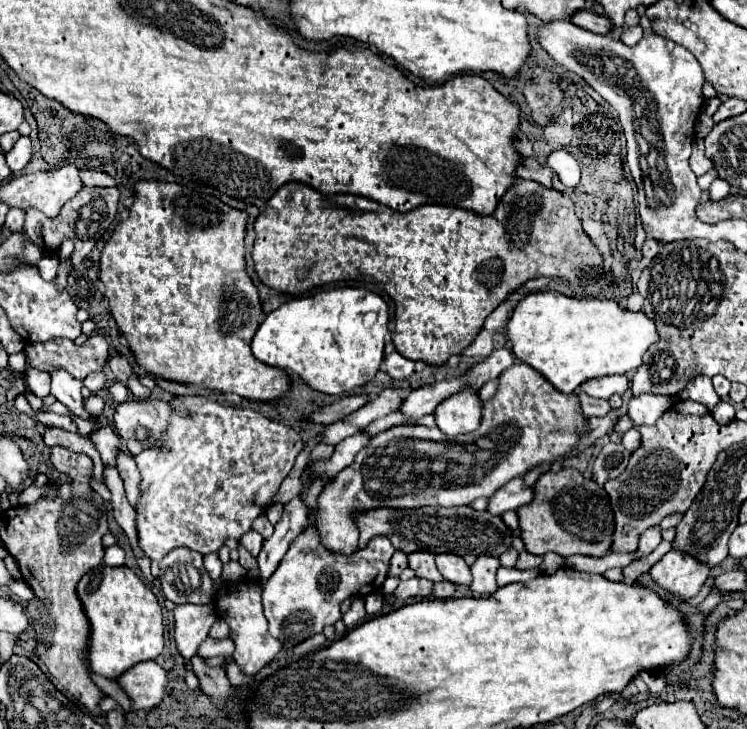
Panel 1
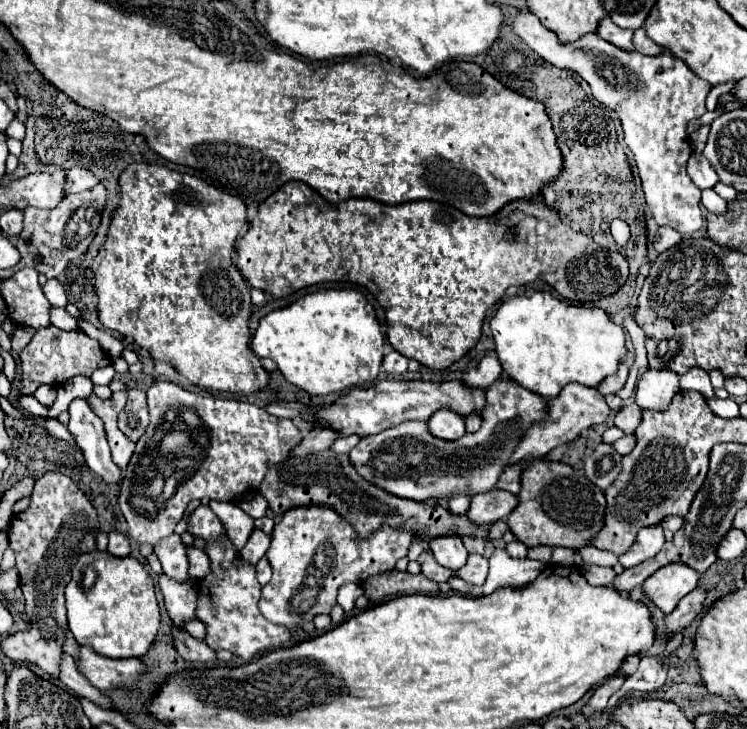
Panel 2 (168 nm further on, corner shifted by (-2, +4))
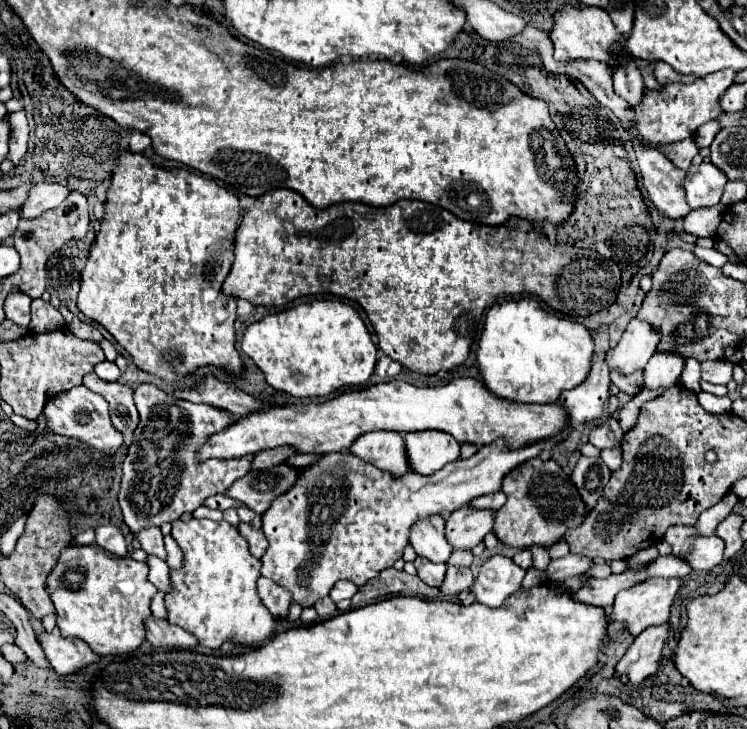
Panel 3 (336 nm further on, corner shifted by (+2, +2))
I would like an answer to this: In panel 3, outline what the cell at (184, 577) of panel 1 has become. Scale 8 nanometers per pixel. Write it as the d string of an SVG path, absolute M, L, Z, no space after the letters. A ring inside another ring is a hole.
M147 527L147 529L141 529L139 533L135 533L135 539L141 543L141 549L151 553L151 555L157 555L161 559L165 559L165 547L163 547L163 535L161 535L161 529L159 527Z

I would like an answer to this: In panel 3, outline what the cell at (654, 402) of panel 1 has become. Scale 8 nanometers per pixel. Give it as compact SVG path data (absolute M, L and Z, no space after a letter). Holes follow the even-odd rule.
M657 351L645 365L645 387L647 389L657 389L657 387L669 389L671 385L677 383L677 377L681 375L683 367L685 367L685 359L679 357L677 353Z

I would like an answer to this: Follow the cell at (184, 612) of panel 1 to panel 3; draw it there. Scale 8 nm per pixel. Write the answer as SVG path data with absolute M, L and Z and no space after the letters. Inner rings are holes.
M147 555L145 559L147 567L149 567L149 581L163 593L167 593L171 589L171 579L169 579L169 567L163 559L159 557L151 557Z

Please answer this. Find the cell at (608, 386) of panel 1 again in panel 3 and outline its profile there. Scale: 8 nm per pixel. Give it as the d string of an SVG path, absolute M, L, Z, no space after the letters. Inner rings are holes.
M633 317L619 345L607 351L607 365L609 369L619 369L623 373L644 369L649 357L655 353L657 345L659 345L659 331L651 327L651 323Z

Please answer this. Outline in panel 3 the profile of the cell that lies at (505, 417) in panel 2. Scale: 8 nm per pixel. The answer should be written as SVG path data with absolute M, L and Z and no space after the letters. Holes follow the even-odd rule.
M391 431L365 433L363 437L357 437L357 441L349 447L349 451L361 457L363 461L371 461L371 465L387 469L395 475L409 471L403 433Z

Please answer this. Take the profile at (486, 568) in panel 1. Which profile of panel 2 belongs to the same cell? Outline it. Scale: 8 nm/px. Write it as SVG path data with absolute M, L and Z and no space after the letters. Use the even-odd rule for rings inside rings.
M469 555L467 559L467 565L461 567L459 571L455 571L457 577L465 579L467 583L473 583L473 585L483 585L485 579L487 579L487 565L489 561L483 557L483 555Z

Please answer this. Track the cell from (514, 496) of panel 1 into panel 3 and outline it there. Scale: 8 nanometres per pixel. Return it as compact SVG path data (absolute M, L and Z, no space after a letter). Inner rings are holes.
M471 505L459 507L447 517L447 541L453 549L473 549L493 529L493 515L493 511L477 511Z

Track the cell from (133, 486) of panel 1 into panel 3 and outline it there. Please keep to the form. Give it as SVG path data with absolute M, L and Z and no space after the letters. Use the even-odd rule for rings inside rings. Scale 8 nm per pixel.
M79 385L77 389L71 389L67 393L59 393L59 395L51 397L51 401L47 401L45 411L43 411L43 415L45 415L45 431L85 441L87 445L91 445L93 449L97 449L97 451L101 451L105 455L115 453L123 445L123 435L113 427L107 407L109 405L107 405L107 401L103 397L89 391L87 387Z

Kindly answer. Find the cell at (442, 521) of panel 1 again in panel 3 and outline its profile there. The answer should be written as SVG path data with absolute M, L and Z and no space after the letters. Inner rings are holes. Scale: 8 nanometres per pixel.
M275 465L265 471L251 471L247 473L247 477L235 481L235 485L231 485L225 495L241 501L245 507L261 515L267 511L275 497L293 487L297 473L297 469L287 465Z

